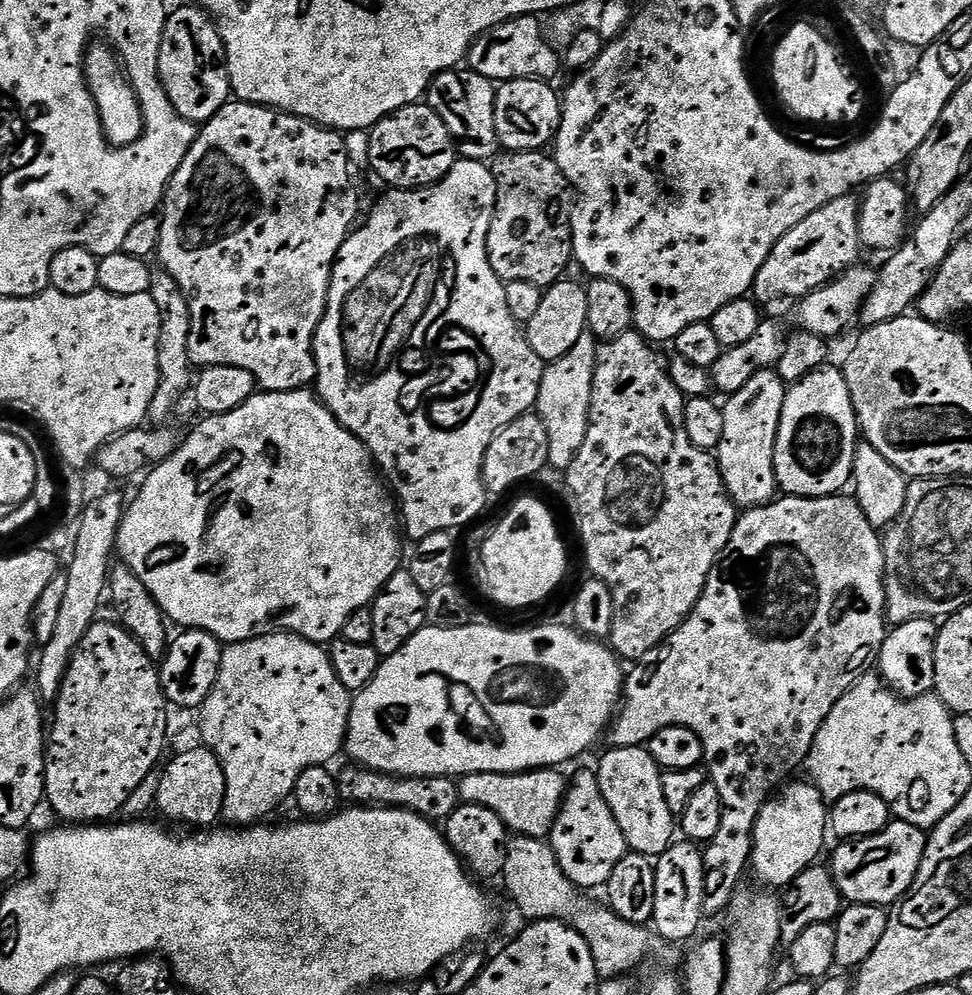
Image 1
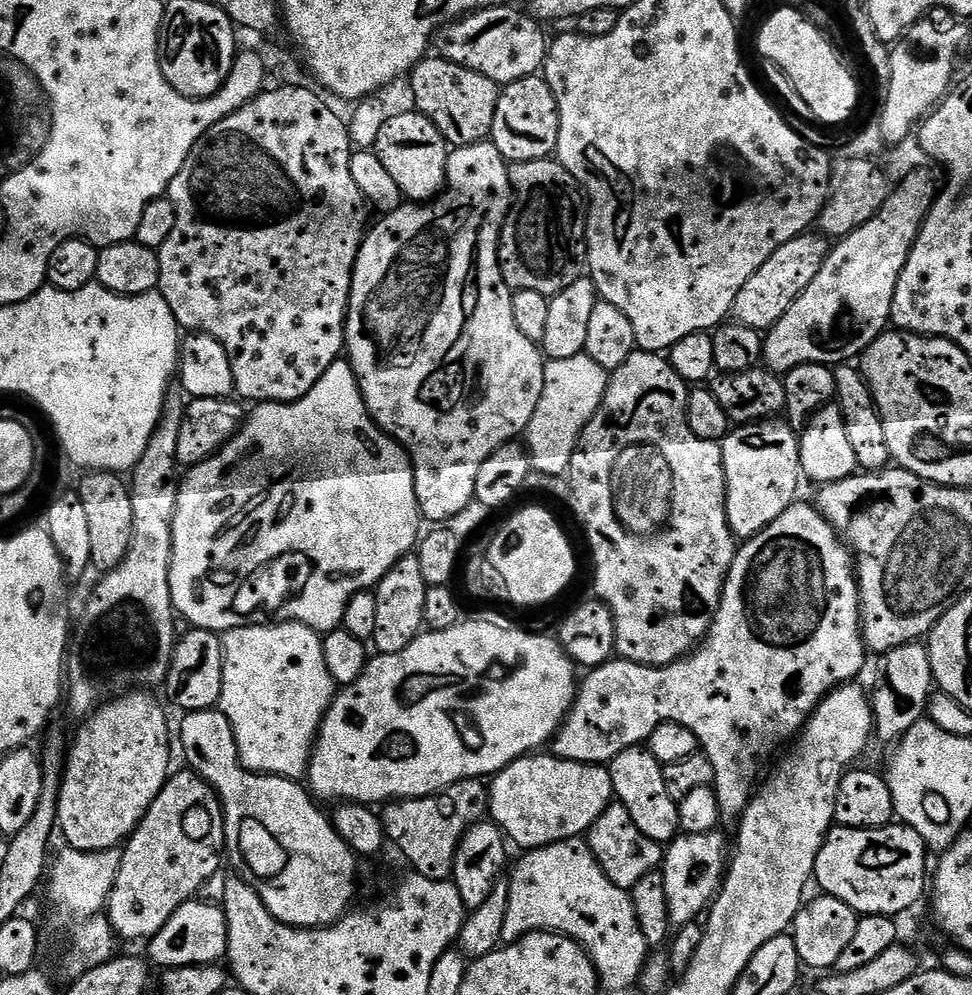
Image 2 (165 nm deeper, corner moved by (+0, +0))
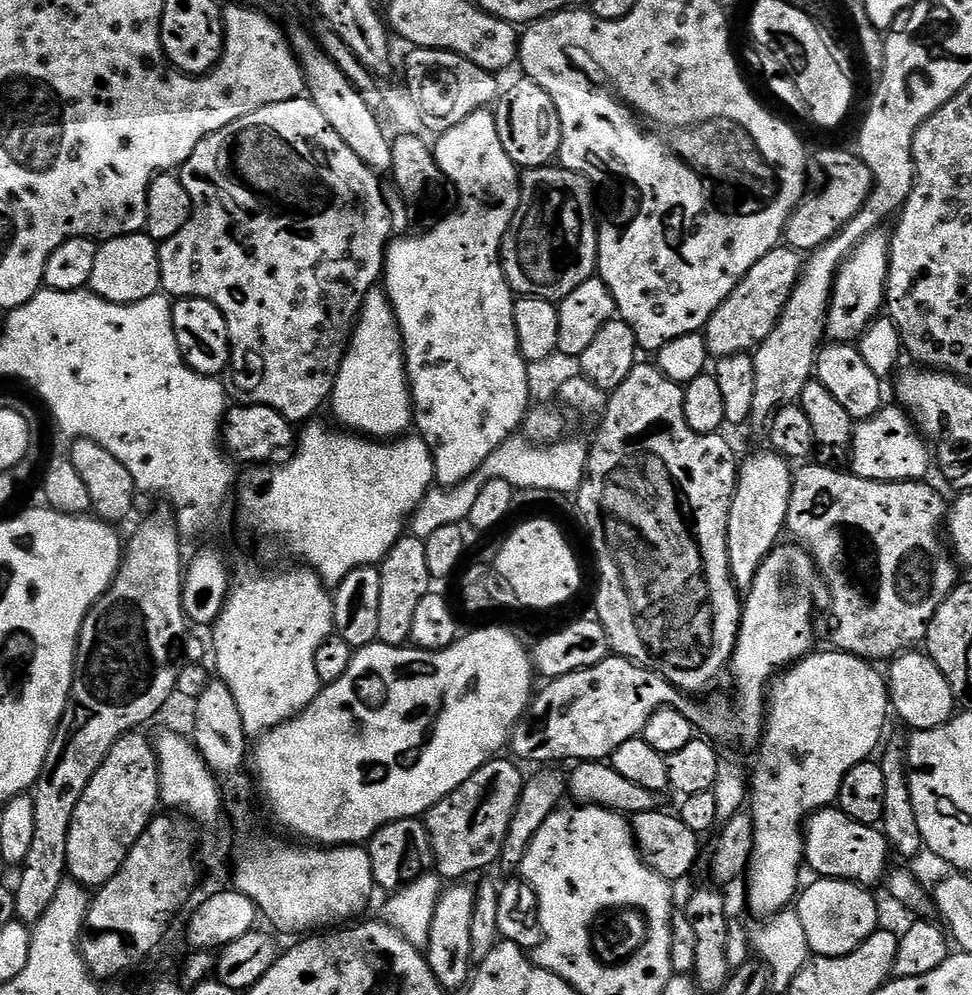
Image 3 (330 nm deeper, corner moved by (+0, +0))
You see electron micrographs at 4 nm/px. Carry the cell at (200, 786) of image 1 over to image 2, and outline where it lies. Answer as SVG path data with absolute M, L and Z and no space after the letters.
M191 770L177 776L169 775L158 798L154 798L150 810L142 818L136 831L128 837L122 851L122 866L108 896L106 917L109 926L121 941L147 942L154 934L158 934L158 930L162 930L162 926L166 926L166 922L170 922L174 910L193 899L199 893L196 891L220 868L220 856L222 860L226 852L224 814L215 789Z

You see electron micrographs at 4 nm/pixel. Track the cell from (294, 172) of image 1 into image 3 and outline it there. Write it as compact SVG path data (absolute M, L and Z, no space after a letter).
M307 98L290 102L274 102L274 106L262 106L262 110L254 110L254 114L246 114L246 118L238 118L238 122L230 122L222 130L210 134L190 154L190 158L178 169L179 180L190 196L192 212L188 221L173 237L159 245L160 250L160 287L169 297L202 298L214 302L228 323L232 357L226 369L226 392L232 396L237 405L261 404L278 410L287 420L308 422L320 407L327 405L332 398L334 382L338 378L340 363L344 351L348 349L348 341L352 338L352 330L364 304L366 294L377 287L384 271L384 254L393 239L391 214L387 206L385 189L380 188L381 177L338 138L334 126L326 122L326 117L318 111L318 106Z

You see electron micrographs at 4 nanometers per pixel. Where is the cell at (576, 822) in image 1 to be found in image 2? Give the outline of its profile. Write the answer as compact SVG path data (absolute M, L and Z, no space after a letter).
M618 802L609 804L598 822L594 822L592 829L587 832L586 839L604 873L616 886L625 890L632 889L638 878L657 871L664 862L665 849L658 842L646 838L646 834L642 834L642 830L634 826L634 818L626 814L626 806Z

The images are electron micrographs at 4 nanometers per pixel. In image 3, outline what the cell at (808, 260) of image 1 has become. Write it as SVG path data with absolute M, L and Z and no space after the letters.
M777 246L766 254L738 282L738 286L714 310L702 329L704 341L713 357L733 356L739 352L751 353L772 333L780 320L782 310L794 290L802 271L801 253L787 246Z

